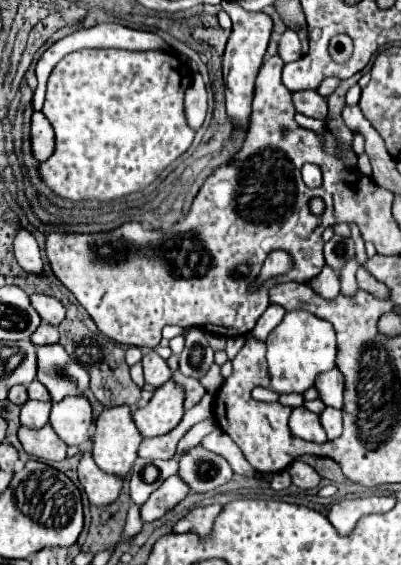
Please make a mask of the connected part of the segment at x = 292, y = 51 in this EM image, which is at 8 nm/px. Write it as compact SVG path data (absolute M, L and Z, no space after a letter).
M292 29L284 31L284 35L280 39L280 45L278 45L278 55L284 59L284 63L298 61L302 57L302 45L300 45L300 39L298 39L296 31L292 31Z

